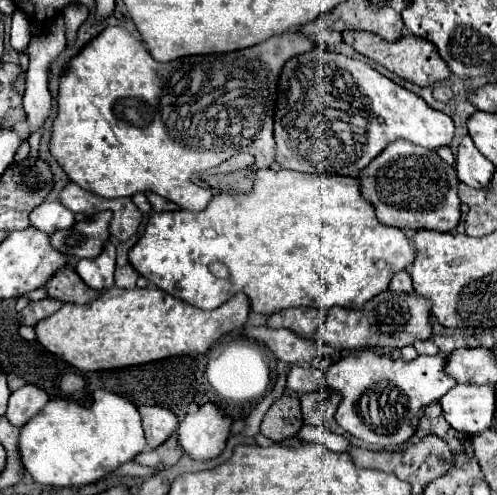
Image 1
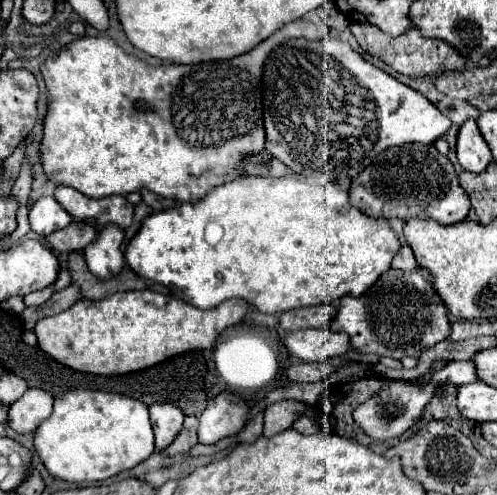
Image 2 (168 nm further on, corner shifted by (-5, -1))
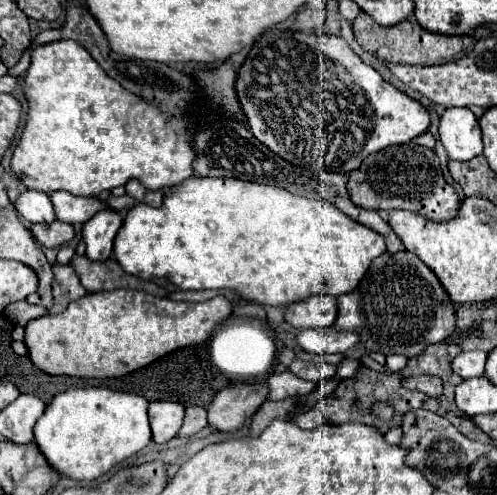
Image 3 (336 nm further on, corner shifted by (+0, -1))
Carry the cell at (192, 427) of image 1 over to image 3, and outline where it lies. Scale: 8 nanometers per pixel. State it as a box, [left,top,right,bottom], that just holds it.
[208,383,268,431]

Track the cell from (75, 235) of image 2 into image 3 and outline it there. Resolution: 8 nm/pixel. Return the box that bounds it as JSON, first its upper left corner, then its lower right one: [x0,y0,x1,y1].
[30,221,74,247]

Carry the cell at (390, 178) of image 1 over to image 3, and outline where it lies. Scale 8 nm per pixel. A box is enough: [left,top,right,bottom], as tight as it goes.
[348,141,460,221]

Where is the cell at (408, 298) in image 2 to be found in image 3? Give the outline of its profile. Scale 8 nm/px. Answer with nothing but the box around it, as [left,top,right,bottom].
[334,251,456,357]

